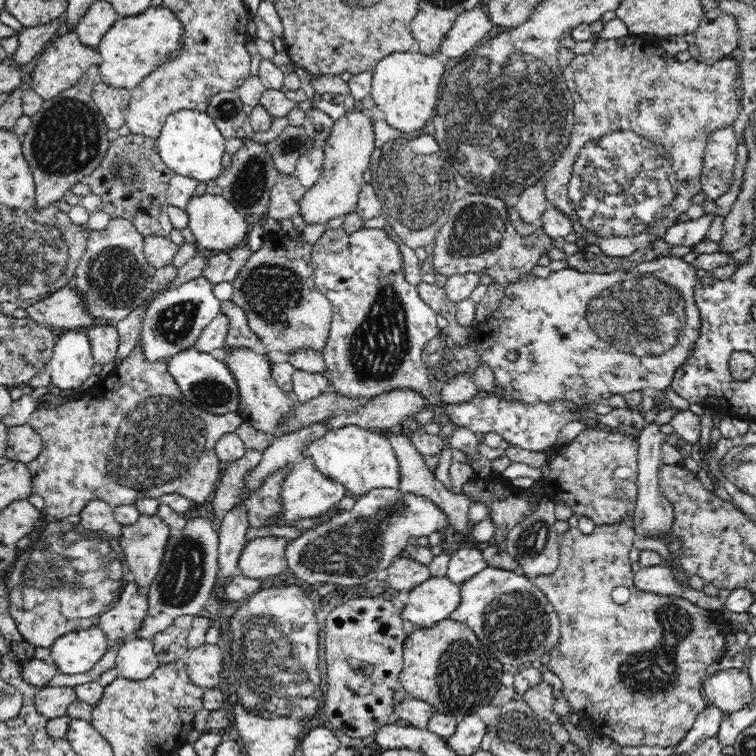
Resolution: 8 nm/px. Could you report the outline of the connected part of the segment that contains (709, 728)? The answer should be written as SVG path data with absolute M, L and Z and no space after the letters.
M714 703L707 704L706 708L696 717L693 727L687 732L686 736L680 740L677 755L680 752L688 752L689 754L696 750L706 738L713 737L718 734L720 724L730 716L730 711L722 711L720 707Z

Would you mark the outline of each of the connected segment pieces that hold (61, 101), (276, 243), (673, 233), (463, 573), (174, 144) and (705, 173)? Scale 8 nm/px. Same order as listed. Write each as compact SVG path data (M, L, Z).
M94 65L74 86L59 96L46 100L40 111L31 116L31 127L22 136L21 153L24 155L34 180L36 210L44 210L44 208L63 200L62 198L71 192L76 184L82 182L85 177L90 177L100 168L102 160L108 156L110 138L113 134L106 125L106 121L103 120L92 97L93 86L100 80L99 65Z
M282 232L265 234L261 249L251 253L248 262L231 283L233 293L230 300L244 311L250 330L259 336L270 352L282 352L285 356L298 354L300 350L322 353L328 342L333 320L333 306L330 299L322 294L314 283L314 269L311 265L312 251L313 245L306 244L302 238L290 241Z
M716 211L705 213L698 219L692 219L687 222L677 222L668 228L663 237L671 246L694 246L707 238L710 226L714 224Z
M462 547L451 552L450 555L452 561L448 564L447 578L458 585L467 582L489 567L483 552L476 548Z
M184 109L168 116L155 141L159 157L167 168L175 174L188 176L204 183L217 178L223 170L225 139L217 124L207 113Z
M726 126L708 138L700 185L709 200L718 200L726 192L730 192L734 185L738 145L738 138L732 126Z

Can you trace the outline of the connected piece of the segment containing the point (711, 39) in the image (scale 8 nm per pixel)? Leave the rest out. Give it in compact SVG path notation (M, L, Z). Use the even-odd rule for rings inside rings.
M720 7L704 11L695 34L700 55L708 65L731 58L732 52L740 49L737 18Z

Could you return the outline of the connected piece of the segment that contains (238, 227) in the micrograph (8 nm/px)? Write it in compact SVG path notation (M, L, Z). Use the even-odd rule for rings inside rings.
M208 193L199 197L194 196L185 208L190 217L188 227L196 237L196 244L219 255L225 255L230 250L247 247L247 237L251 225L247 223L246 217L240 214L223 196Z

